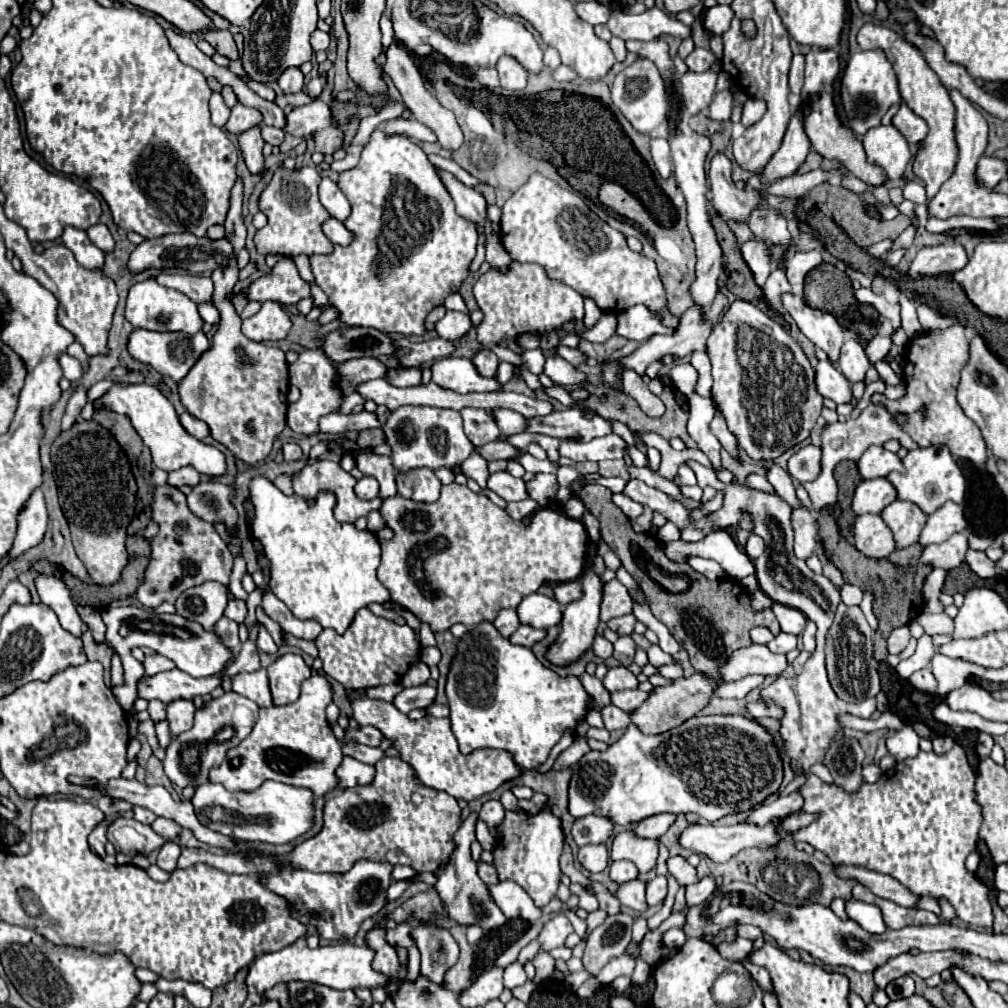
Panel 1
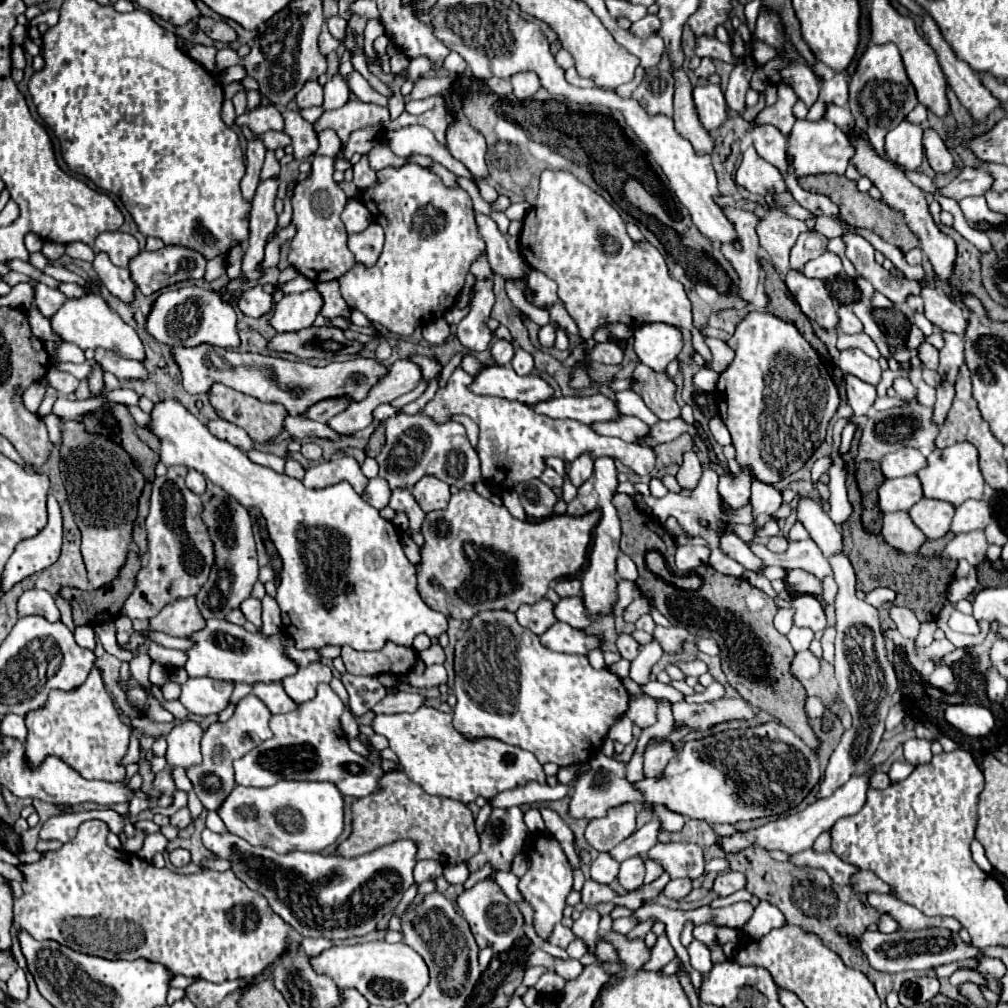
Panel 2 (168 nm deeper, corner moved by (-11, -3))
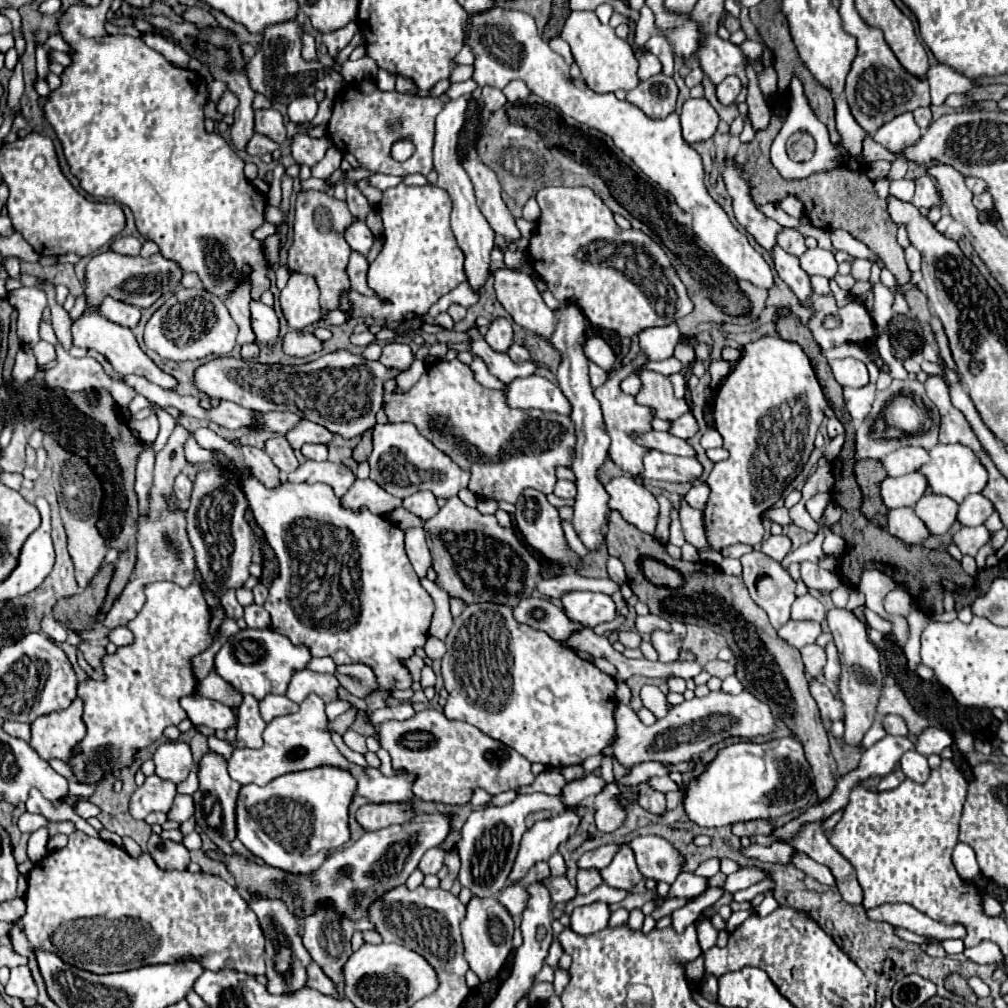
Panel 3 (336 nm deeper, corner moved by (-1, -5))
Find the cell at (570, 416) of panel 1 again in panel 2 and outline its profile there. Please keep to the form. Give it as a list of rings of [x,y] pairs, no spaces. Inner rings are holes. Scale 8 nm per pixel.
[[[621,415],[621,421],[609,421],[609,425],[591,425],[591,427],[597,429],[597,433],[601,435],[613,435],[633,443],[639,443],[649,435],[649,425],[645,425],[637,417],[627,417],[627,415]]]

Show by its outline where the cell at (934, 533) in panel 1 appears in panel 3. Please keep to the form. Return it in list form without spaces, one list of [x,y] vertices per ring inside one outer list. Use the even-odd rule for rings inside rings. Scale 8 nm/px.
[[[981,493],[977,495],[969,495],[961,505],[959,505],[959,513],[957,513],[957,521],[965,527],[975,527],[975,525],[983,525],[985,519],[993,513],[993,505],[991,501],[987,501]]]

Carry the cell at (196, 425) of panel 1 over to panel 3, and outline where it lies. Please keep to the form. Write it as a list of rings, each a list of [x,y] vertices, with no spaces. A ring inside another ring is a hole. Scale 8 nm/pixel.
[[[237,443],[237,447],[243,453],[243,461],[245,465],[251,469],[251,473],[265,485],[265,487],[277,487],[281,483],[281,473],[279,469],[273,465],[273,461],[269,459],[269,455],[257,447],[249,447],[249,445],[241,445]]]

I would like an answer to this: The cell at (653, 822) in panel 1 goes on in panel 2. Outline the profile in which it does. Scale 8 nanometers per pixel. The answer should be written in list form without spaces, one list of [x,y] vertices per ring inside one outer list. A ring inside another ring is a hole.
[[[657,819],[645,823],[641,829],[637,829],[633,835],[629,835],[625,841],[621,841],[619,845],[615,845],[609,855],[615,859],[615,861],[625,861],[627,857],[633,857],[635,853],[637,855],[645,855],[655,843],[657,843],[657,833],[659,833],[661,825]]]

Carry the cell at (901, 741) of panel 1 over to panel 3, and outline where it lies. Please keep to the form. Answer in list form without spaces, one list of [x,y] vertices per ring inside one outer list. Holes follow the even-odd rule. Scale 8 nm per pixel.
[[[907,751],[907,753],[903,753],[903,759],[901,759],[901,769],[903,769],[903,773],[909,777],[909,779],[913,779],[913,781],[917,781],[917,783],[923,783],[923,781],[927,781],[927,777],[929,777],[929,765],[927,765],[927,757],[925,755],[921,755],[921,753],[917,753],[917,751]]]

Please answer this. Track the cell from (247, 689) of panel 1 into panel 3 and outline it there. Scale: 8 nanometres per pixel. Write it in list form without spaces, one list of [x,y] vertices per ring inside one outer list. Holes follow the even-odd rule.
[[[267,695],[267,699],[259,701],[259,709],[261,709],[261,717],[269,723],[271,719],[275,719],[279,715],[295,713],[299,709],[299,705],[289,701],[285,695]]]

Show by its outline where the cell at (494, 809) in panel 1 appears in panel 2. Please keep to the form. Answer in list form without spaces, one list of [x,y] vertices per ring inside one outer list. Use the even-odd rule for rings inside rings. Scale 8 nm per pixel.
[[[495,807],[479,839],[481,849],[467,861],[469,871],[475,873],[485,863],[489,863],[493,871],[511,871],[511,861],[517,853],[521,853],[527,847],[531,831],[527,829],[523,821],[523,811],[519,807]]]

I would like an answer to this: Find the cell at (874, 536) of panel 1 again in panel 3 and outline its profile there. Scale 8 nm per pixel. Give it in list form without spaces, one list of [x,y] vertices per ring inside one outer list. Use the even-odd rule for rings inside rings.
[[[911,507],[891,509],[887,513],[887,531],[907,545],[921,545],[929,537],[927,527]]]

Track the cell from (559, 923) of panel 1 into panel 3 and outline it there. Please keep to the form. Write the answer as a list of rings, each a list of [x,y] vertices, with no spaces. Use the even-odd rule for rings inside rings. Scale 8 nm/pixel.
[[[591,903],[585,907],[577,907],[571,913],[571,929],[577,935],[593,935],[607,927],[609,913],[611,911],[607,903]]]

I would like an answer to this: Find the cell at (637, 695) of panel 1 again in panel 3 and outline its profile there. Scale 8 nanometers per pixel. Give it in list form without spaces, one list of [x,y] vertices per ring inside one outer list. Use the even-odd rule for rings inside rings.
[[[711,691],[707,697],[693,697],[691,701],[673,705],[664,718],[649,727],[641,723],[638,715],[628,705],[617,705],[614,717],[619,739],[615,743],[613,755],[625,767],[633,767],[643,761],[665,761],[677,765],[687,761],[695,753],[707,751],[713,743],[719,743],[727,737],[753,739],[775,729],[775,717],[769,705],[755,699],[747,691],[739,695]]]

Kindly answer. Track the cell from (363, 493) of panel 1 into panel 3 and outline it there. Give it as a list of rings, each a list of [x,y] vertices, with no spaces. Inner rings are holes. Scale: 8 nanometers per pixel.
[[[357,479],[353,483],[353,487],[341,497],[341,503],[349,509],[359,509],[359,507],[367,507],[371,513],[375,515],[385,515],[387,511],[399,507],[403,501],[389,495],[385,489],[381,489],[377,483],[373,483],[371,479]]]

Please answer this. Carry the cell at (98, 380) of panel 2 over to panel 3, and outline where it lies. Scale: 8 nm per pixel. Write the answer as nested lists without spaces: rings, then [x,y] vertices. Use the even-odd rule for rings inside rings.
[[[59,341],[55,343],[55,349],[59,355],[59,365],[55,365],[53,369],[43,373],[47,387],[63,389],[63,391],[107,389],[107,391],[111,391],[113,399],[119,405],[127,405],[135,397],[135,391],[129,389],[127,385],[111,379],[103,371],[101,363],[97,363],[97,359],[93,359],[93,357],[75,359],[63,349],[63,345]]]

